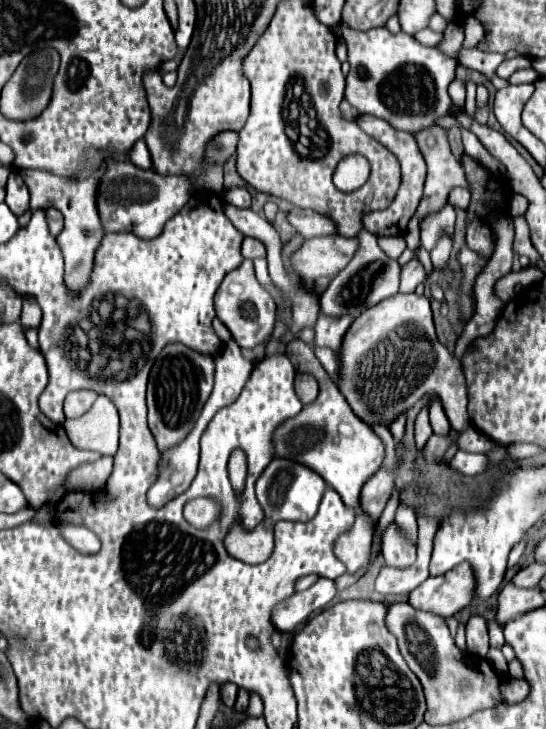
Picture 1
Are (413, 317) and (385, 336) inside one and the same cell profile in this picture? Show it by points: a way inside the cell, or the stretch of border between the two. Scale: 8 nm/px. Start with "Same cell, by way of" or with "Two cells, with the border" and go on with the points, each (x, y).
Same cell, by way of (395, 320)

